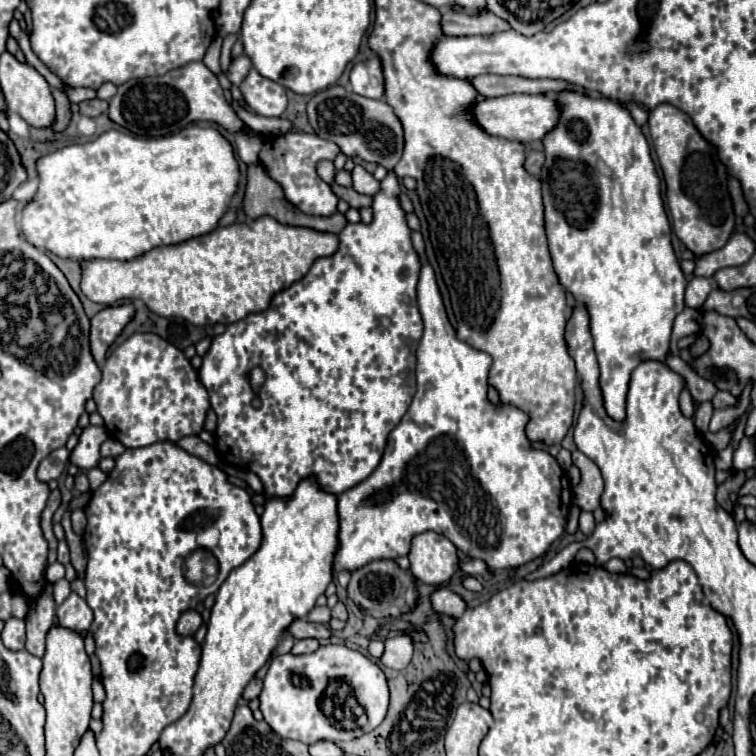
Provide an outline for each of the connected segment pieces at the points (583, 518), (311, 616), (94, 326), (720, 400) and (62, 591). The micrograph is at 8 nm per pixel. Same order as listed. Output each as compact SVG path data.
M580 511L580 519L578 519L578 531L582 531L584 535L590 535L594 531L594 517L588 511Z
M316 605L316 607L308 613L306 619L308 619L308 621L314 621L314 623L328 623L328 621L330 621L330 609Z
M134 305L106 307L90 319L90 353L98 365L104 363L108 347L120 335L124 325L134 317Z
M718 391L712 399L712 405L714 409L724 409L729 406L733 406L736 403L736 398L727 391Z
M65 578L53 584L53 597L57 605L62 604L71 593L71 585Z

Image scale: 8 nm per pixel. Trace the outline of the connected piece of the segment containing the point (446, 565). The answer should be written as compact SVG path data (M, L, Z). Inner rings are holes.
M418 533L410 545L410 571L426 585L440 585L458 573L458 555L450 539L440 533Z

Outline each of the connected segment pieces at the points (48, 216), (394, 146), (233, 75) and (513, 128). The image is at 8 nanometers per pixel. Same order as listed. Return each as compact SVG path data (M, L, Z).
M192 125L192 127L186 127L182 131L156 138L142 137L129 131L112 129L98 135L94 141L80 143L80 145L68 145L68 147L62 147L62 149L46 155L42 159L38 159L38 173L40 173L38 193L36 193L34 201L28 203L20 213L22 233L24 233L26 241L30 241L32 245L46 247L48 251L56 253L58 257L72 257L76 261L80 261L80 259L122 259L122 261L128 261L128 259L142 255L144 251L154 249L154 247L176 245L176 243L188 241L192 237L206 235L206 233L216 229L218 221L222 219L224 211L230 205L230 199L234 197L238 181L240 181L240 167L238 167L238 161L234 157L232 143L218 129L198 127L198 125Z
M332 85L316 93L308 101L306 111L314 133L318 133L318 137L334 141L346 157L360 157L362 161L382 165L388 171L392 171L400 161L404 149L404 129L394 109L386 101L366 99L346 87Z
M240 55L240 57L234 57L228 71L226 71L226 77L232 81L232 85L240 85L242 79L248 75L250 71L250 59L246 55Z
M510 95L510 97L490 97L476 101L468 109L472 113L474 123L484 129L490 135L518 141L518 143L530 143L542 139L558 121L558 105L554 97L550 95Z

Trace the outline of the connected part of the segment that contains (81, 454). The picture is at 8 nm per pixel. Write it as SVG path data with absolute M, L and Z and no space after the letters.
M88 425L80 439L78 445L70 451L70 463L76 465L78 469L92 469L100 461L100 445L108 439L108 433L104 427L94 427Z

